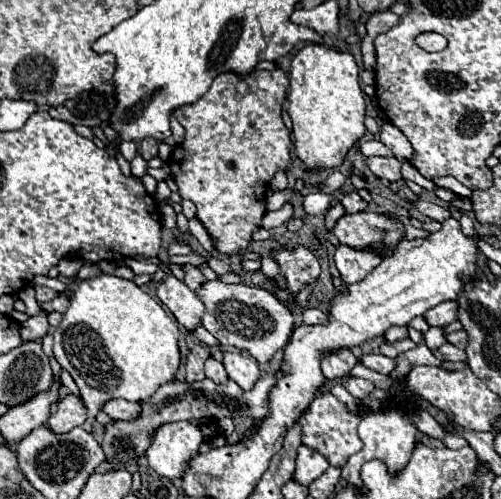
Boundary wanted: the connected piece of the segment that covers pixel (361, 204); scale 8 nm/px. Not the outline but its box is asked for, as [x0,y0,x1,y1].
[340,190,368,214]

